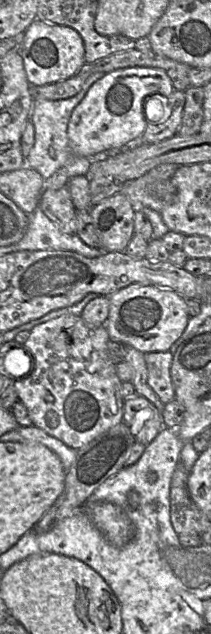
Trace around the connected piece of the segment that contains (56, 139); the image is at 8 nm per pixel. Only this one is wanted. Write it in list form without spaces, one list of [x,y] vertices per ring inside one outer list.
[[[95,73],[87,78],[82,89],[75,96],[63,100],[34,99],[30,122],[34,126],[34,145],[25,159],[25,165],[37,171],[45,180],[58,169],[66,168],[69,178],[87,176],[91,167],[91,159],[73,152],[68,139],[68,124],[74,108],[83,100],[91,86],[107,73]]]

